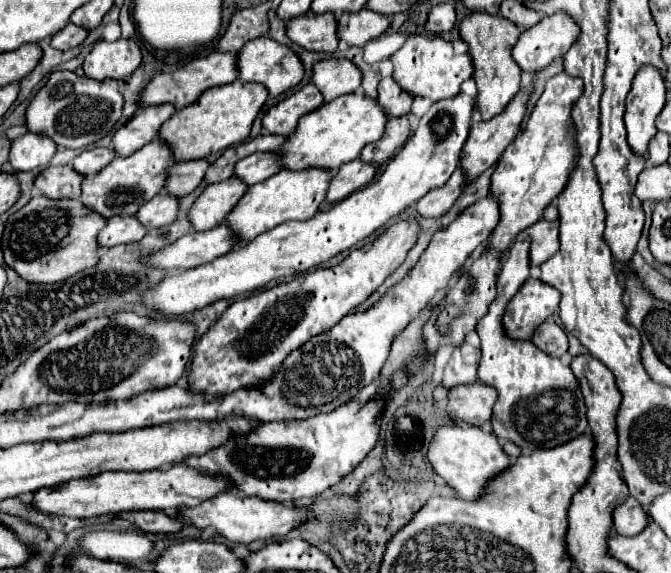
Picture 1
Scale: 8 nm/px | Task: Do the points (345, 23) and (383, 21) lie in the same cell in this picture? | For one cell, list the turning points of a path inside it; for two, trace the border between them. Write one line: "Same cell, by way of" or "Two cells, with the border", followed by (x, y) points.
Same cell, by way of (343, 33)

